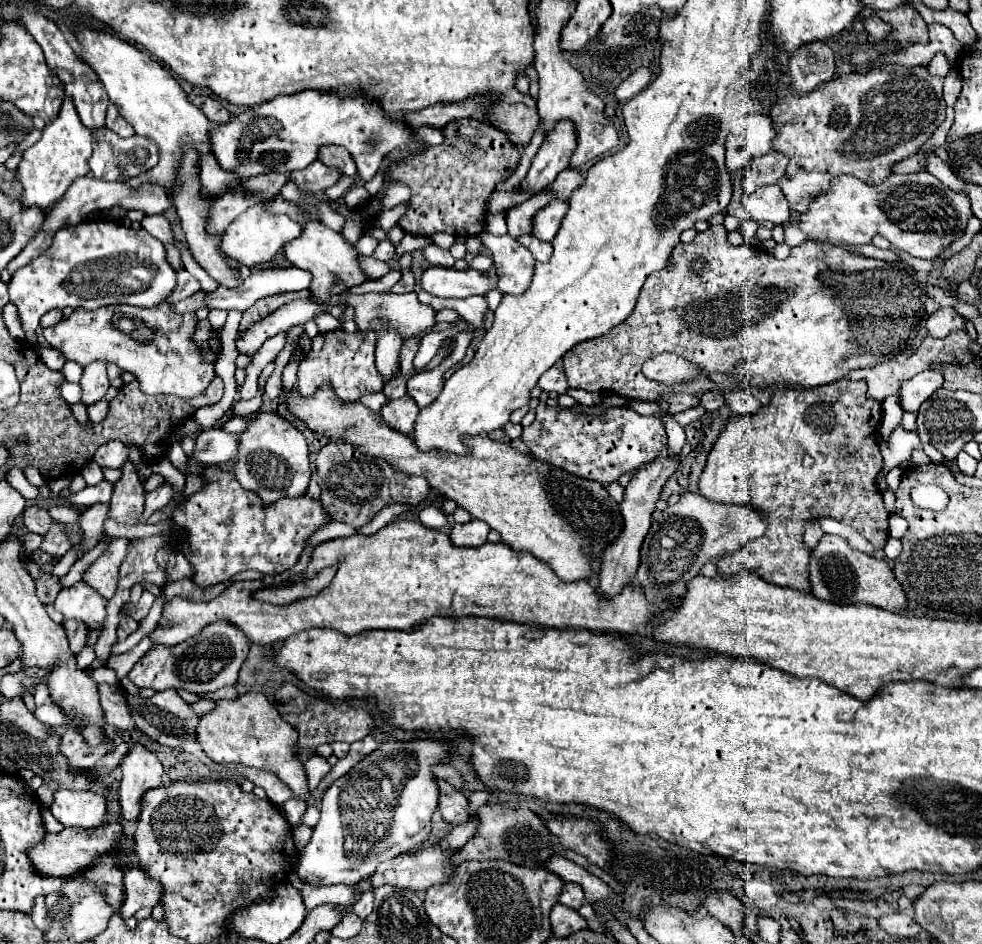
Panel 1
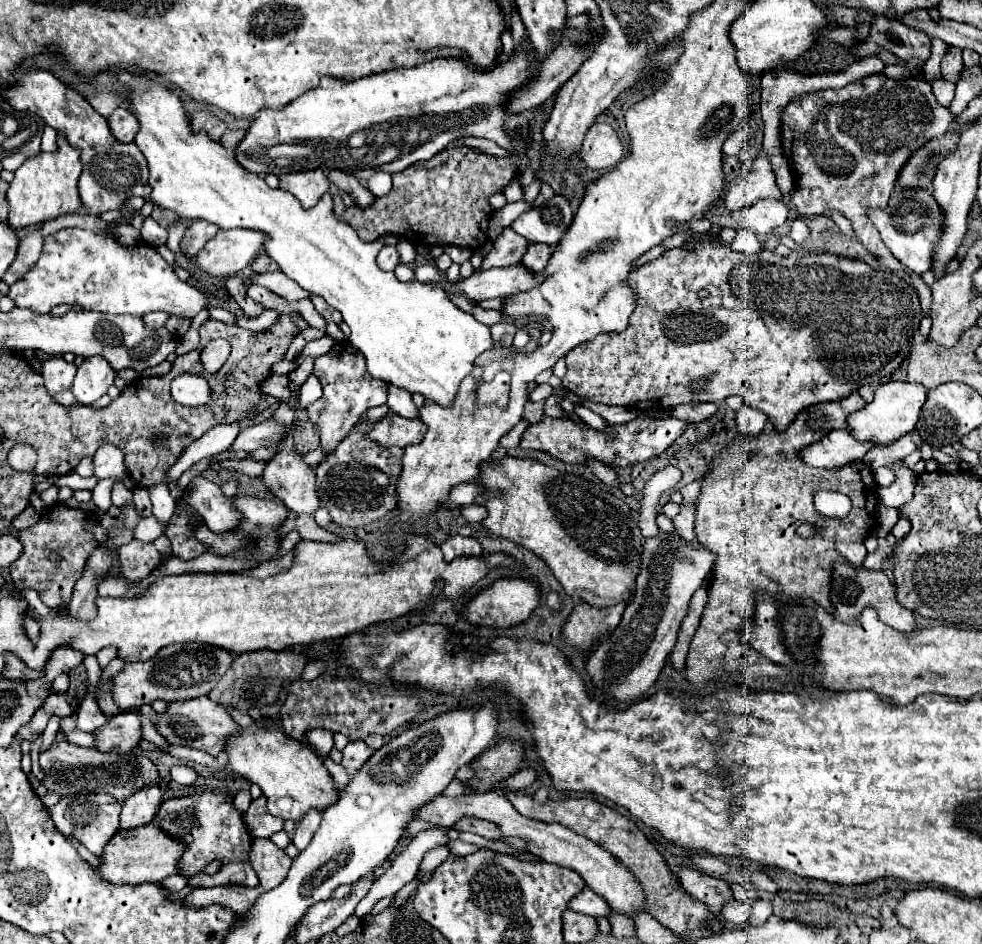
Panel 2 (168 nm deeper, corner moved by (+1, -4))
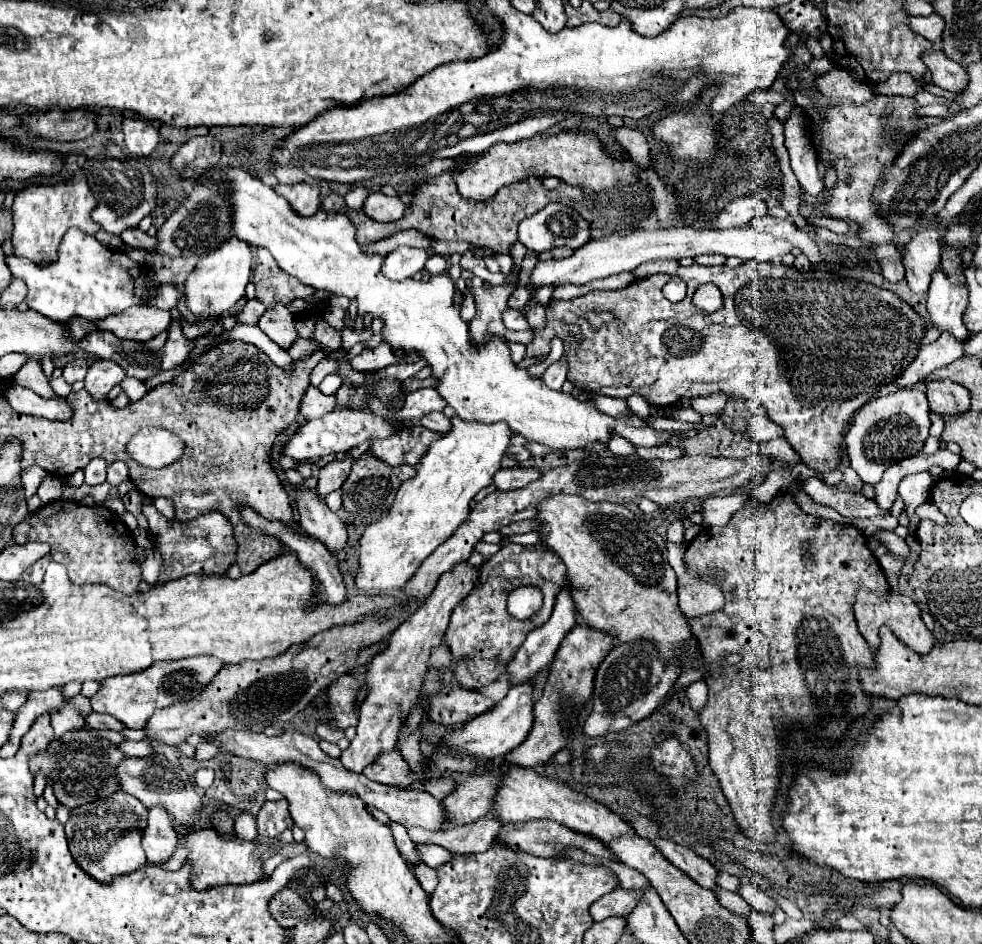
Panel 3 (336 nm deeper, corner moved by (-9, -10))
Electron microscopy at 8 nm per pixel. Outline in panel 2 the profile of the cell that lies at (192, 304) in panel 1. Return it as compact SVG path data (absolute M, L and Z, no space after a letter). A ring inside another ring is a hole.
M151 312L151 314L143 316L143 320L149 328L159 328L159 326L165 326L165 322L169 320L169 314L167 312Z

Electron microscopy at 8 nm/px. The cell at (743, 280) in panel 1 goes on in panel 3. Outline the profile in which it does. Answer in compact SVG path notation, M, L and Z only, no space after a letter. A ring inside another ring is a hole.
M747 260L737 268L727 268L727 266L699 266L699 264L691 264L691 266L679 266L677 276L687 284L687 296L677 302L671 304L667 298L663 298L661 288L671 280L669 274L655 274L649 278L641 278L631 282L627 288L621 290L609 290L609 292L589 292L581 298L573 298L573 300L549 300L547 304L547 314L545 314L545 326L533 328L533 340L527 344L527 358L543 358L549 354L549 342L553 338L561 338L569 350L565 354L567 364L569 364L569 372L567 372L567 380L577 388L577 390L589 390L595 394L603 394L603 396L613 396L613 398L627 398L631 394L641 394L649 404L653 406L673 406L677 400L681 398L695 398L695 396L707 396L707 394L715 394L715 392L727 392L729 396L737 396L737 398L747 398L747 400L759 400L765 408L767 414L773 422L777 422L783 430L785 430L785 438L791 444L791 448L799 454L801 462L809 468L813 468L819 474L827 474L839 468L841 458L843 458L843 432L849 426L851 416L863 406L867 404L873 394L877 394L879 386L887 386L891 382L895 382L899 378L899 374L903 374L903 370L913 362L913 358L917 356L917 350L921 346L921 338L925 334L925 324L923 318L909 306L905 304L901 298L897 298L893 292L877 288L873 284L867 282L859 282L853 278L843 278L843 276L835 276L831 272L825 270L809 270L809 272L799 272L795 268L787 268L783 264L771 264L771 262L755 262L755 260ZM705 282L713 282L721 294L723 294L723 306L713 312L713 314L705 314L703 310L695 308L691 302L693 292L697 290L699 284ZM585 310L587 312L613 312L613 322L603 324L601 328L593 328L587 320L585 320ZM571 324L577 324L581 328L581 340L577 342L575 334L571 332Z

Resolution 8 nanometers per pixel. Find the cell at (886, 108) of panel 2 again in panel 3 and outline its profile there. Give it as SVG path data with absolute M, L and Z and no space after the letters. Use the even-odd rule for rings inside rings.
M875 96L865 104L843 102L827 108L817 108L823 116L823 124L819 126L819 132L815 132L815 138L821 144L823 164L835 164L837 170L837 182L821 204L821 210L825 216L847 220L851 226L857 228L859 238L875 242L877 248L873 250L873 256L879 262L885 280L889 280L891 284L899 284L905 278L905 268L901 264L901 254L897 246L889 242L889 238L893 236L893 228L883 222L883 218L875 212L877 208L873 206L871 198L883 168L897 158L901 148L919 128L927 126L923 118L915 116L915 108L919 106L913 98Z

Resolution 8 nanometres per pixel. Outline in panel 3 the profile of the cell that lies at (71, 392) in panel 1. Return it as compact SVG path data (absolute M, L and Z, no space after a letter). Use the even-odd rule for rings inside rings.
M87 362L67 364L67 366L63 368L63 378L65 378L69 384L73 384L73 382L77 382L77 380L83 380L85 374L87 374Z

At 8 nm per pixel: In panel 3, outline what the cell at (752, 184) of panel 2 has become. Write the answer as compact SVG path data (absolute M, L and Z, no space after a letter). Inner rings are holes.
M737 198L733 200L731 204L725 206L725 210L713 220L713 228L741 228L741 226L747 226L751 222L751 218L755 216L763 216L767 214L767 204L763 200L757 200L755 202L747 202L749 198Z

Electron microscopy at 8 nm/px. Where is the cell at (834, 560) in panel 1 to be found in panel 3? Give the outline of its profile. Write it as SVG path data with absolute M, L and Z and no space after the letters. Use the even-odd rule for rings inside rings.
M861 588L861 590L857 592L857 600L855 600L853 610L855 610L855 618L857 618L859 632L863 634L863 638L867 640L867 644L871 646L873 652L877 652L879 642L881 642L881 640L879 640L879 628L881 628L881 626L891 628L891 632L893 632L905 646L913 648L915 652L921 652L921 654L923 654L923 652L929 652L929 650L935 646L935 636L927 630L925 622L921 620L921 610L919 610L919 606L917 606L917 604L913 602L913 598L909 598L909 596L893 594L893 592L891 592L891 594L887 596L887 600L885 600L885 598L881 598L881 596L877 596L877 594Z

